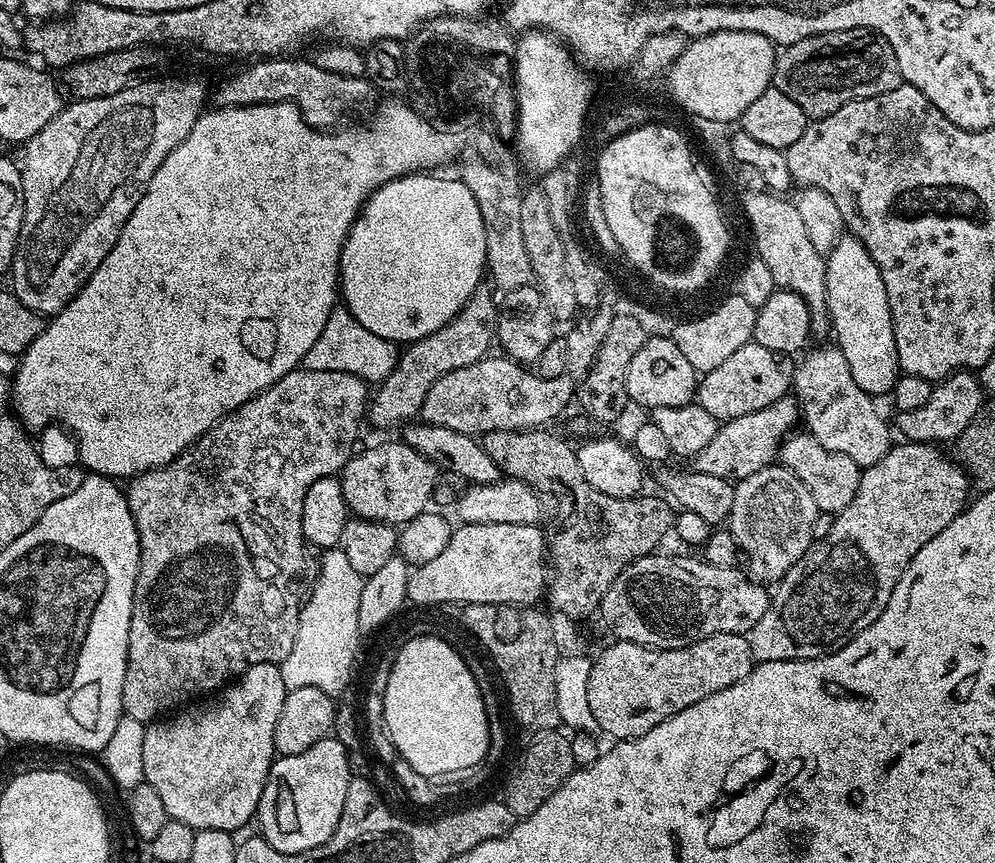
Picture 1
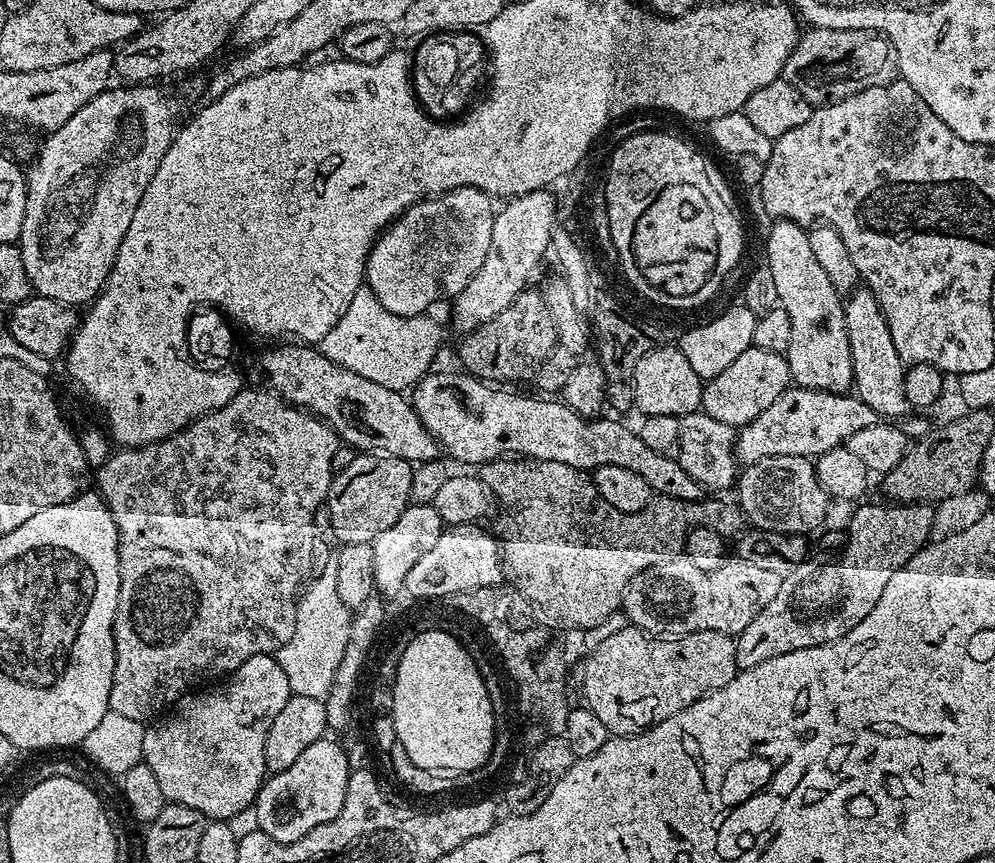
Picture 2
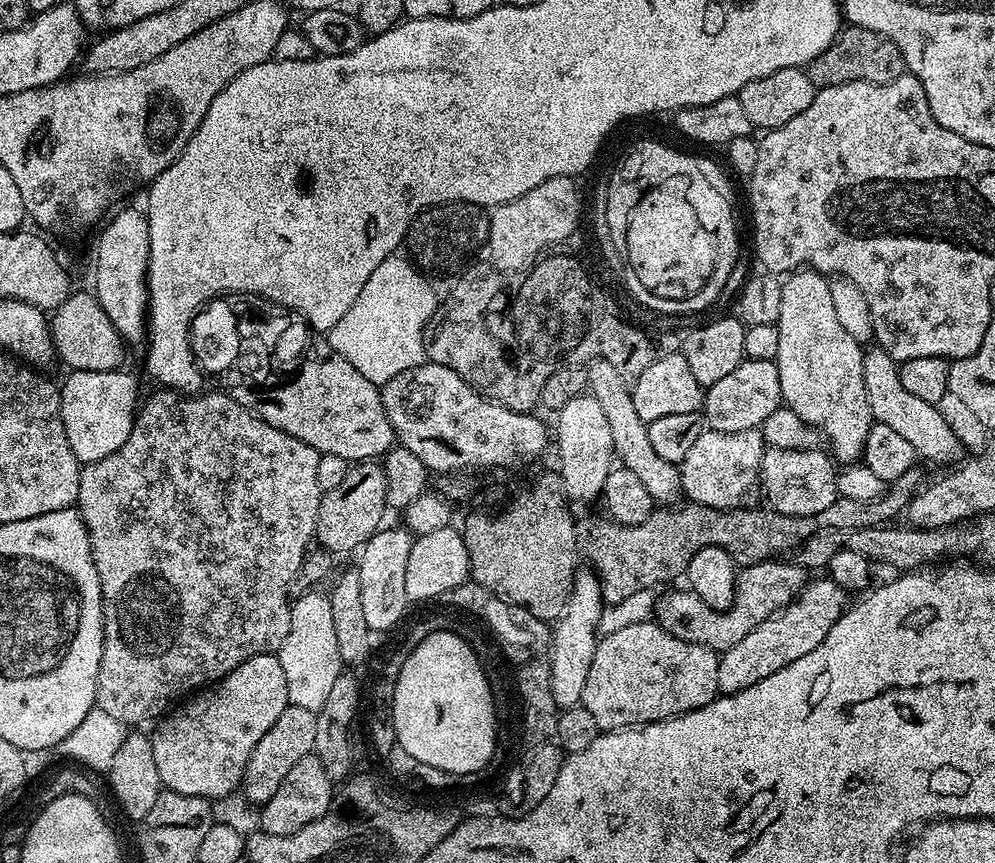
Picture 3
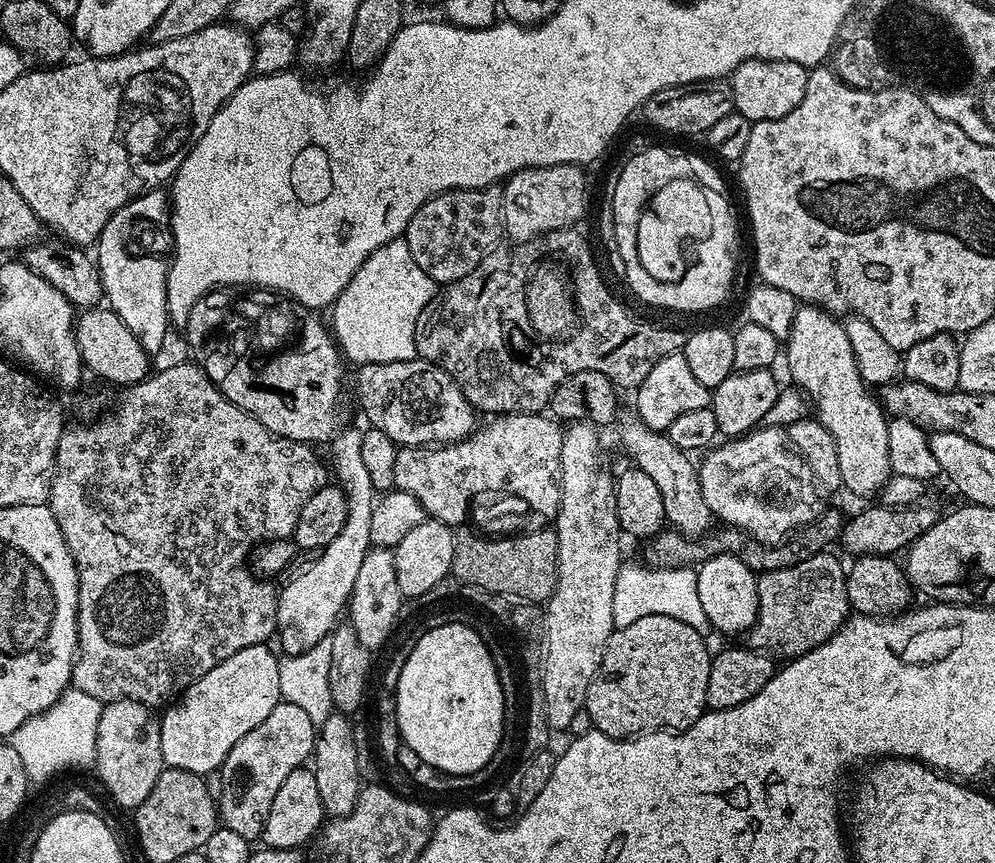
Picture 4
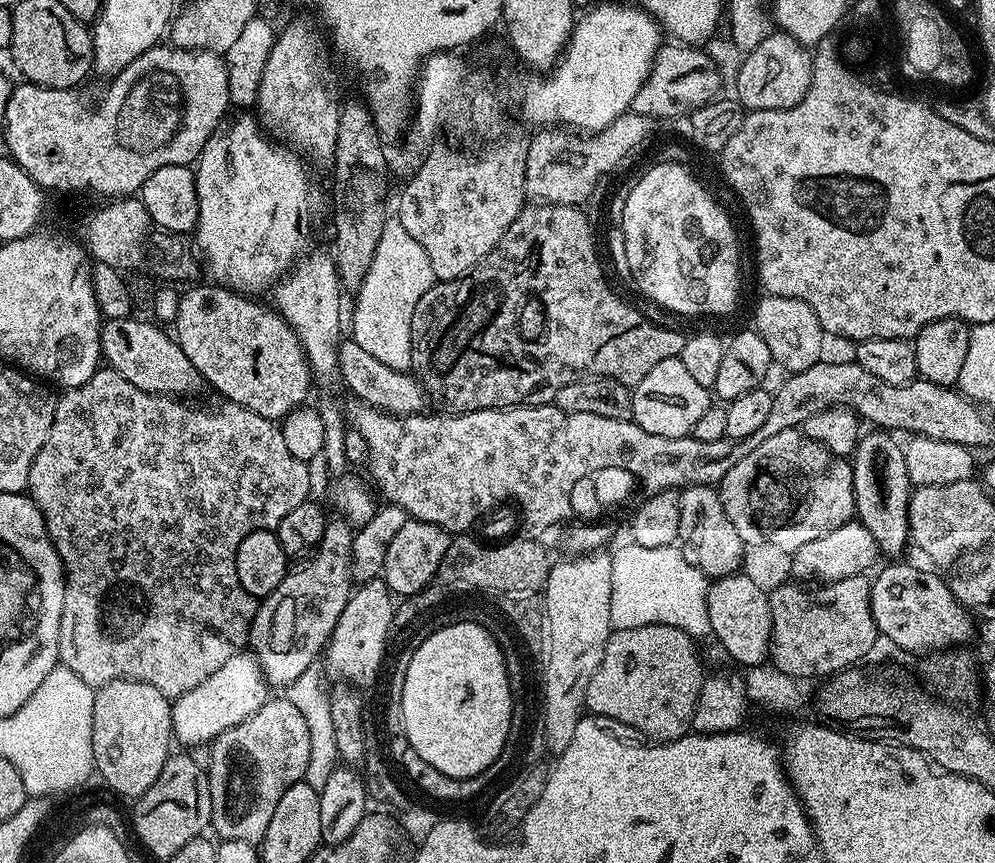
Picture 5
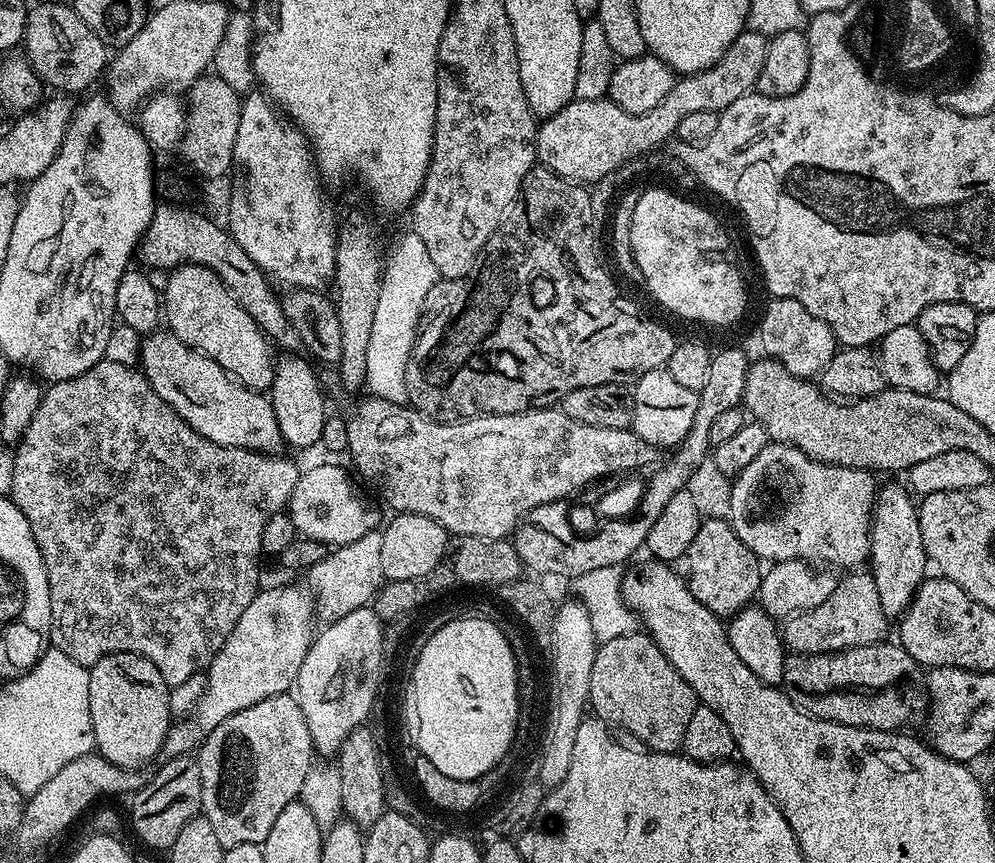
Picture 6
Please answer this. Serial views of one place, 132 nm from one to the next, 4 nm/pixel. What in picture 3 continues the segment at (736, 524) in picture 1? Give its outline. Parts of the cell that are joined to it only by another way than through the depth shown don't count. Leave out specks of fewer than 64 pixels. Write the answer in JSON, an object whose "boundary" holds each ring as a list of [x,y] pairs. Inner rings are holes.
{"boundary":[[[765,447],[764,457],[760,463],[759,487],[762,492],[764,488],[764,496],[768,499],[765,500],[767,507],[774,512],[781,512],[787,516],[816,516],[822,510],[826,510],[826,506],[830,506],[830,502],[836,500],[838,495],[836,490],[838,468],[833,457],[827,451],[824,451],[825,453],[820,451],[819,447],[798,449]]]}

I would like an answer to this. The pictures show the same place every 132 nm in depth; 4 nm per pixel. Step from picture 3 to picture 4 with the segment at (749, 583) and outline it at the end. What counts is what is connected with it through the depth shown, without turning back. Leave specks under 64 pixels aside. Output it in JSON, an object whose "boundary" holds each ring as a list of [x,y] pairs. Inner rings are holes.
{"boundary":[[[831,551],[820,552],[798,566],[757,575],[758,612],[754,626],[746,633],[747,647],[795,658],[822,646],[843,626],[850,615],[846,568],[832,555]]]}

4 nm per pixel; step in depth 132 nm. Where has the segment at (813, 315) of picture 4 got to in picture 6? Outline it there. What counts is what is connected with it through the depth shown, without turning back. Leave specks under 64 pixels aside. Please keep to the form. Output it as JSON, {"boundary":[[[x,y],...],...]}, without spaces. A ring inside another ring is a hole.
{"boundary":[[[888,484],[885,488],[883,485],[876,493],[876,506],[872,509],[872,541],[868,551],[874,586],[878,586],[878,599],[882,601],[882,614],[886,614],[892,622],[899,621],[912,605],[916,591],[926,579],[927,572],[924,571],[930,568],[922,542],[917,501],[901,484]]]}

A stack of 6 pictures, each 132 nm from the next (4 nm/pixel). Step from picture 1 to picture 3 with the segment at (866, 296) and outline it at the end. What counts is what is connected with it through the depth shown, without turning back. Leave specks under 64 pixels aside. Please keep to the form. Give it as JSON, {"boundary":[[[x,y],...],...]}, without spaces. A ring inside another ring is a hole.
{"boundary":[[[872,346],[865,351],[864,381],[873,421],[898,430],[898,434],[902,434],[902,438],[906,438],[906,442],[914,446],[916,455],[921,461],[933,460],[936,464],[952,466],[965,455],[955,430],[948,425],[947,418],[940,413],[941,409],[930,402],[922,402],[922,398],[917,398],[914,394],[907,392],[906,386],[902,386],[900,381],[897,361],[892,360],[890,354],[886,354],[883,348]]]}

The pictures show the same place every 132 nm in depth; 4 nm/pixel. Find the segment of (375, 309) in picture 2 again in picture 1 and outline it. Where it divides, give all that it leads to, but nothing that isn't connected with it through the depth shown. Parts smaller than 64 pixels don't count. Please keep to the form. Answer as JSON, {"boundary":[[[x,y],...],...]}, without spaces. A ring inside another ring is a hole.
{"boundary":[[[337,306],[330,314],[322,334],[318,334],[318,342],[306,350],[303,367],[354,374],[369,385],[376,386],[390,374],[390,370],[394,370],[397,359],[398,348],[393,341],[378,338],[378,334],[370,334],[370,330],[355,320],[347,308]]]}

